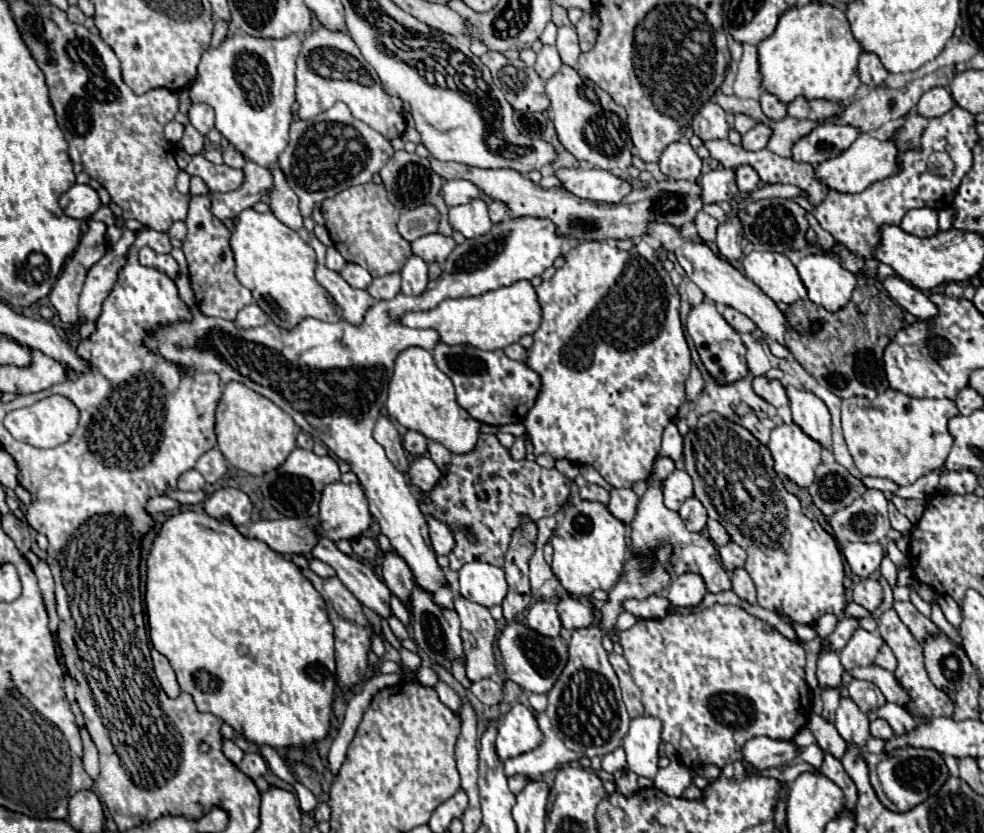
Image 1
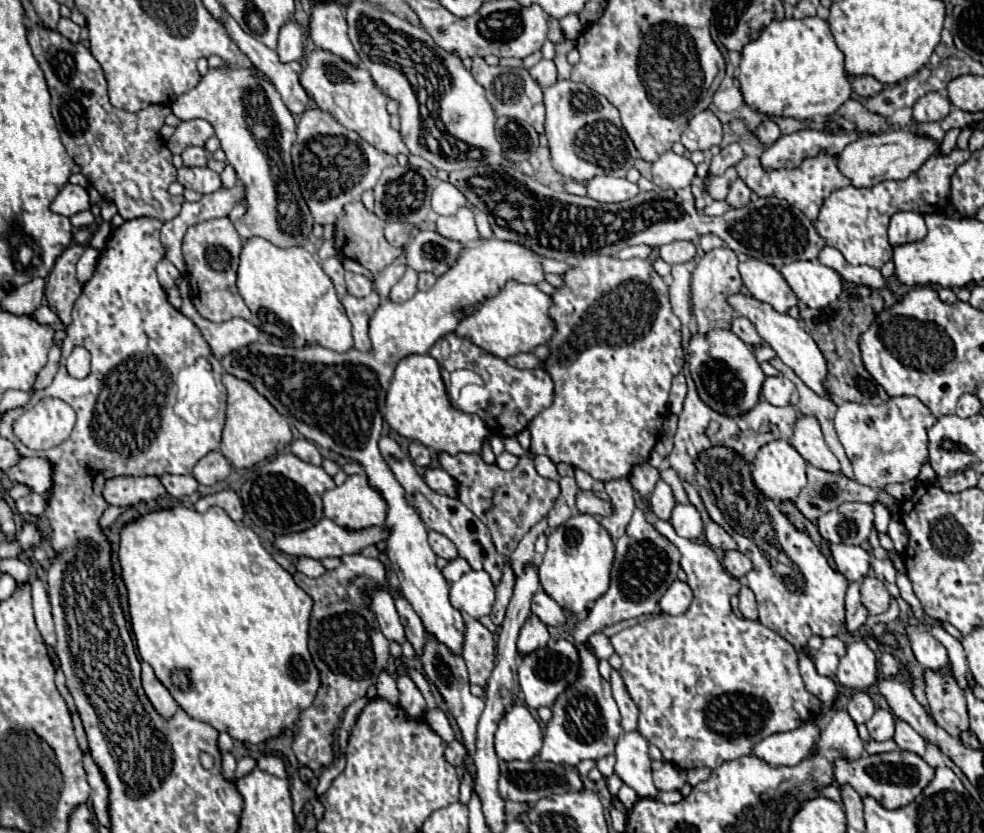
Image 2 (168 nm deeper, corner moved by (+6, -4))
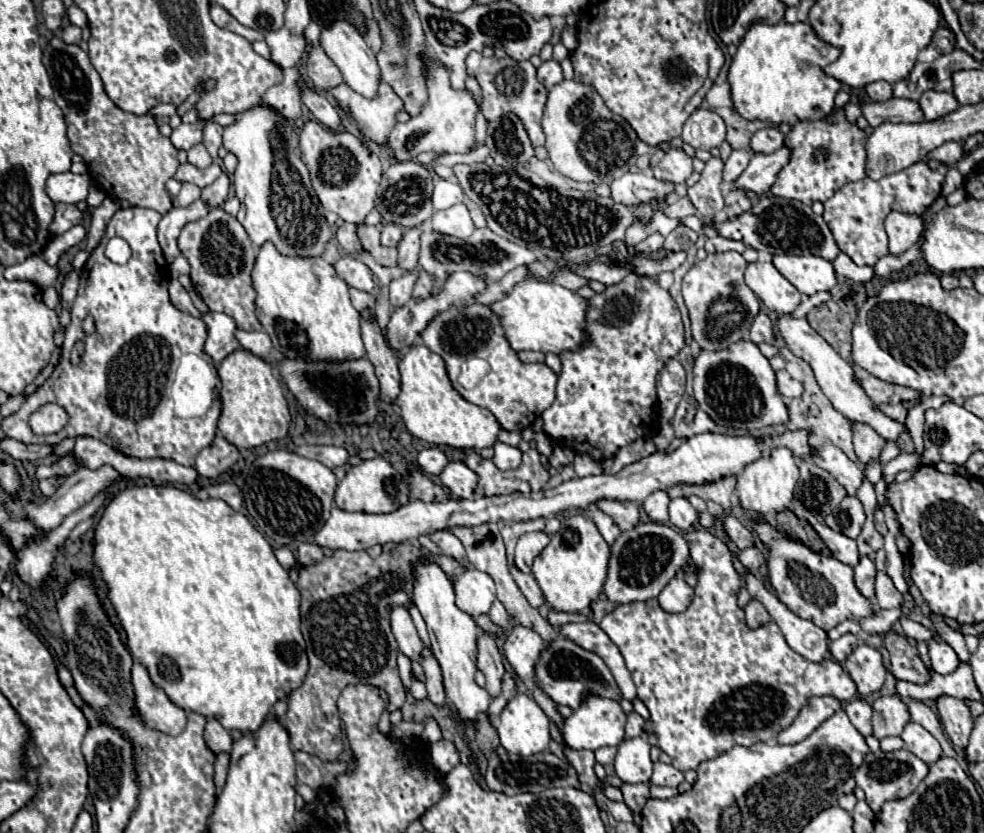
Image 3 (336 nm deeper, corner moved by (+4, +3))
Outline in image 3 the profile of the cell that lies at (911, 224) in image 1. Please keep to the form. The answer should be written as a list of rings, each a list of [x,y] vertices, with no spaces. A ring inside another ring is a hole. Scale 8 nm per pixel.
[[[893,211],[885,219],[885,231],[889,235],[889,253],[901,255],[913,243],[917,243],[923,231],[923,223],[921,223],[921,217],[917,215],[905,215],[905,213]]]

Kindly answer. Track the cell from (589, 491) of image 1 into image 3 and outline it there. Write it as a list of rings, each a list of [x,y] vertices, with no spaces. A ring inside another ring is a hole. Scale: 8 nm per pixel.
[[[601,499],[597,503],[597,507],[603,513],[607,513],[609,517],[613,517],[613,521],[619,525],[621,531],[629,531],[631,527],[635,527],[635,523],[639,523],[639,509],[633,503],[621,503],[621,501]]]

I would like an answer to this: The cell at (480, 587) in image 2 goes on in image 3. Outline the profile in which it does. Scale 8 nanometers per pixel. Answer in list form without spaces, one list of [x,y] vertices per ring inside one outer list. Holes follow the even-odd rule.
[[[475,567],[465,569],[465,573],[455,581],[453,587],[457,607],[469,613],[473,619],[487,613],[491,609],[491,603],[495,601],[493,579]]]

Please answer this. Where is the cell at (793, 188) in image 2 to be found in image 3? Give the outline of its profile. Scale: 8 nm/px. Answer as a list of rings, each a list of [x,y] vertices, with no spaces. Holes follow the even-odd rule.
[[[833,109],[827,117],[817,121],[799,121],[787,133],[787,147],[791,149],[791,159],[783,167],[771,187],[771,193],[785,199],[795,199],[807,205],[815,201],[827,201],[839,187],[859,181],[865,177],[865,141],[867,133],[859,129],[845,117],[845,109]]]

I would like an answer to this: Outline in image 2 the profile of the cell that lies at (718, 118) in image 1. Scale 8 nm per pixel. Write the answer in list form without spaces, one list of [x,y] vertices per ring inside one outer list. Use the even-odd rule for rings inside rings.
[[[703,110],[693,116],[689,126],[681,134],[681,144],[687,150],[709,150],[711,146],[719,146],[723,136],[723,124],[711,110]]]

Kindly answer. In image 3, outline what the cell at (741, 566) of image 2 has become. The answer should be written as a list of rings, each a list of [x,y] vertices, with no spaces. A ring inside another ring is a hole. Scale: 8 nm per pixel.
[[[749,547],[749,549],[739,553],[739,561],[743,563],[745,569],[755,573],[755,571],[759,571],[761,565],[765,565],[765,555],[757,547]]]

